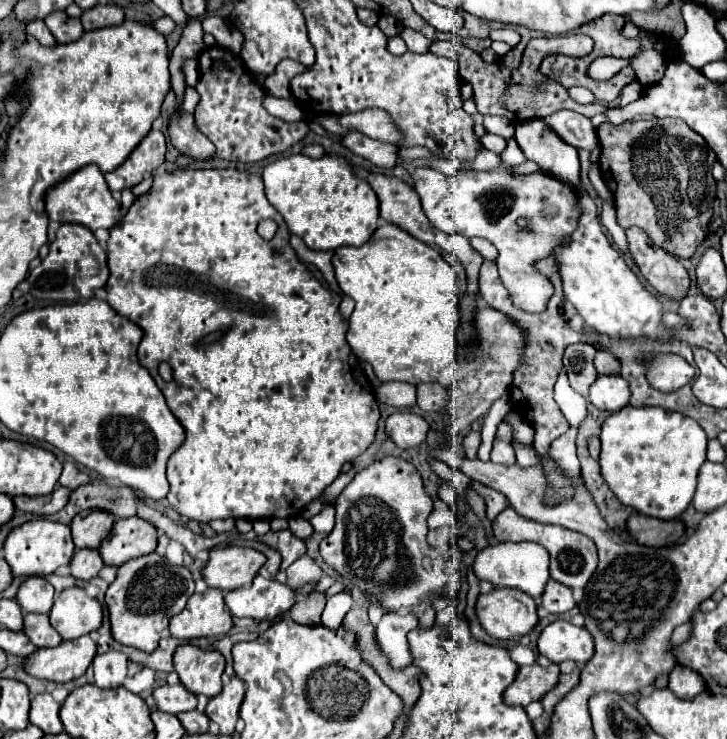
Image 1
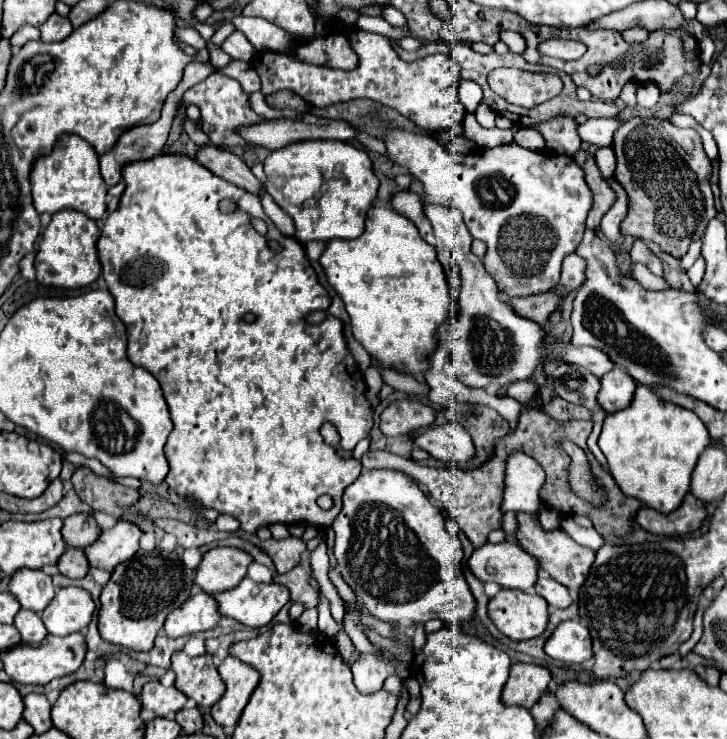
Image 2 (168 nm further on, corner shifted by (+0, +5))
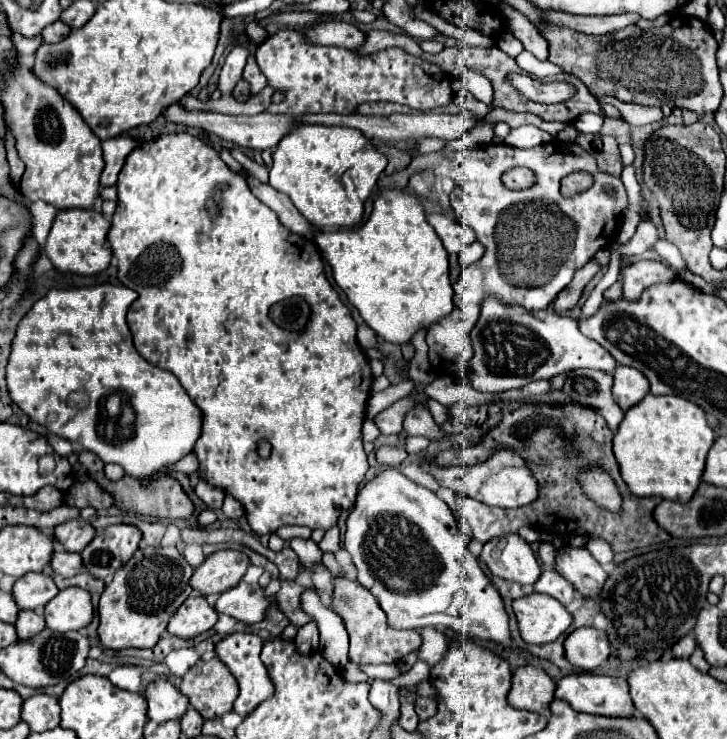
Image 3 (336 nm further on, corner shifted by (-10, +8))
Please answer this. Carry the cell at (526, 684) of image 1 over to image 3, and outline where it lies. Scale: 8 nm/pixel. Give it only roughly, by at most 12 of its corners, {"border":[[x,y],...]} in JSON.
{"border":[[540,667],[512,675],[508,703],[542,713],[556,683]]}

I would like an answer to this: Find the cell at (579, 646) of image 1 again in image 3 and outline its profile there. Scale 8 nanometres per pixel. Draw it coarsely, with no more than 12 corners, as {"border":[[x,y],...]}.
{"border":[[580,627],[564,639],[572,665],[590,671],[608,659],[604,631]]}

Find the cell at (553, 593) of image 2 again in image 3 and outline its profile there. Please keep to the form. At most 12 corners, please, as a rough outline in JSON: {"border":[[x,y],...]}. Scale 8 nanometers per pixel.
{"border":[[544,571],[534,591],[562,605],[574,601],[574,587],[556,571]]}

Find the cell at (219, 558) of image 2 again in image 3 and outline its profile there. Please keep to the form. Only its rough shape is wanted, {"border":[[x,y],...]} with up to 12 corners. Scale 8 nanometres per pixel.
{"border":[[242,551],[206,557],[190,585],[202,595],[224,593],[250,567]]}

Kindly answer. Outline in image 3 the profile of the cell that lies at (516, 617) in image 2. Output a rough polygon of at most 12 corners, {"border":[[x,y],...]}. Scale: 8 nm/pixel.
{"border":[[530,593],[512,603],[528,645],[554,641],[572,623],[560,601]]}

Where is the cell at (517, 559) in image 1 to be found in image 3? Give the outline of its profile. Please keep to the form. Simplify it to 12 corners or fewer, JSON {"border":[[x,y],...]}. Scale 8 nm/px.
{"border":[[518,535],[484,543],[480,559],[492,575],[534,585],[542,573]]}

